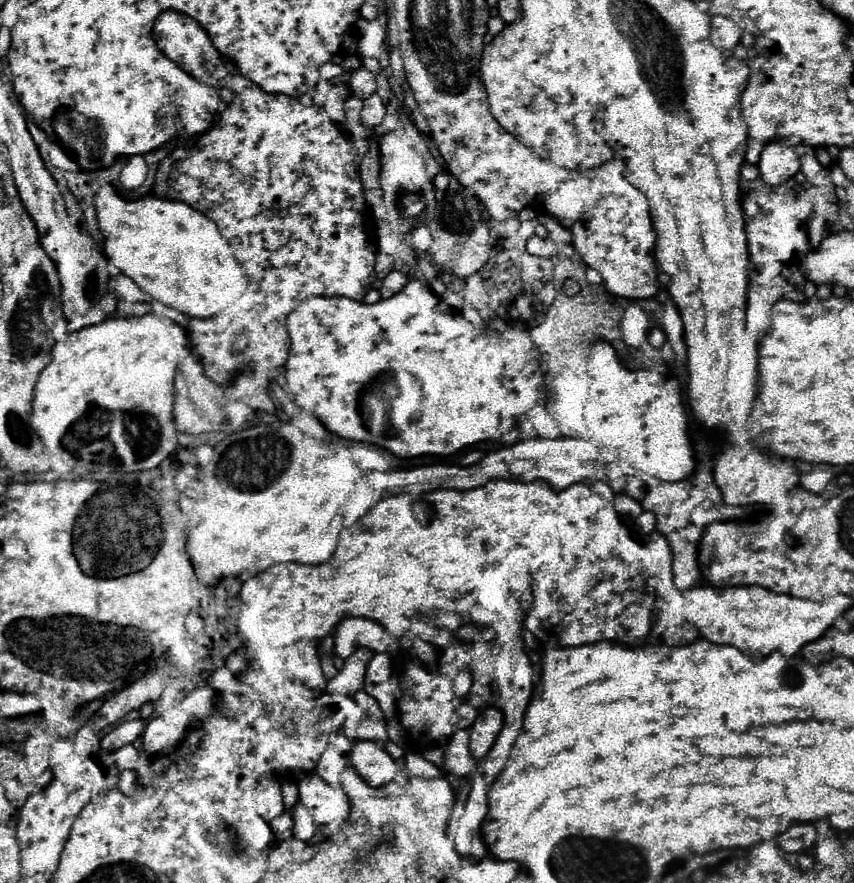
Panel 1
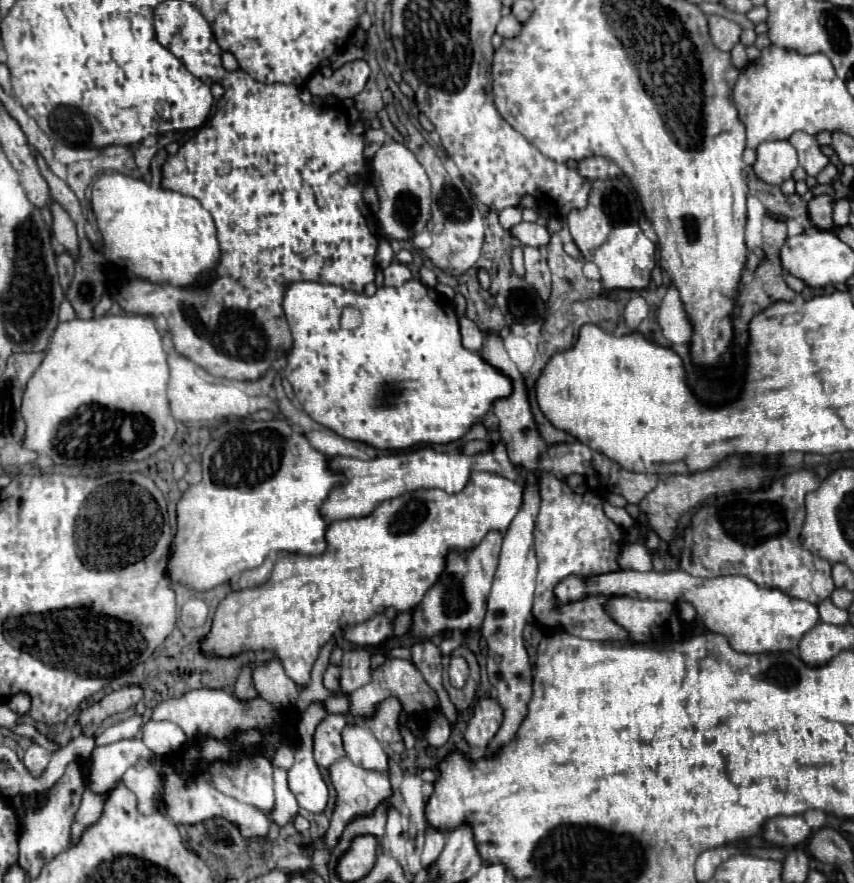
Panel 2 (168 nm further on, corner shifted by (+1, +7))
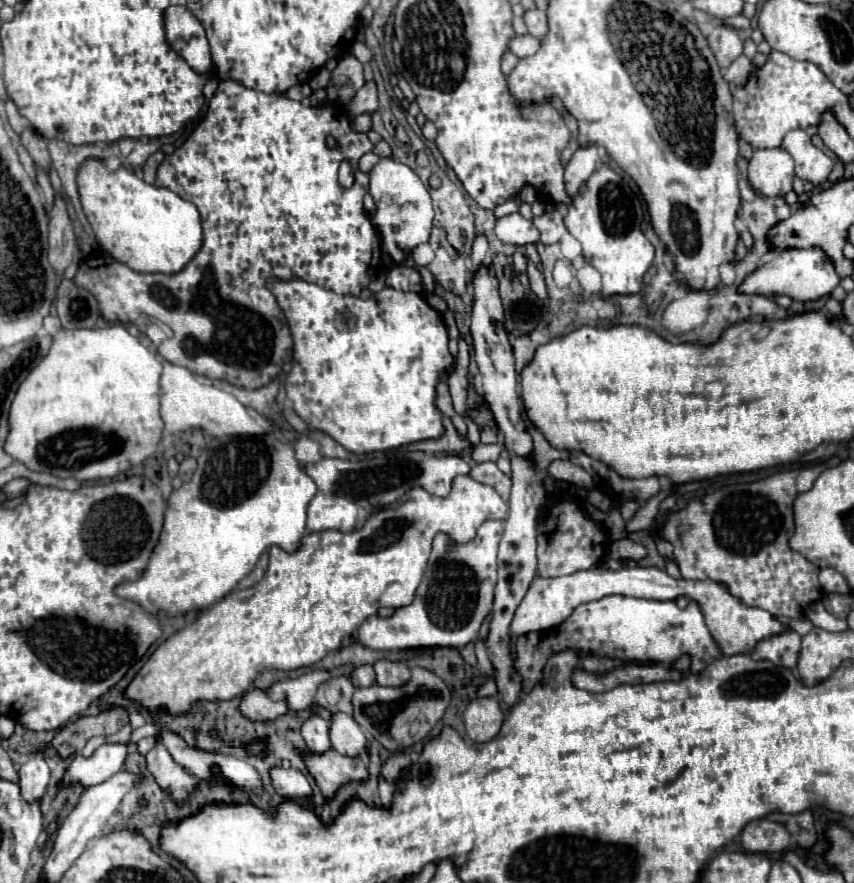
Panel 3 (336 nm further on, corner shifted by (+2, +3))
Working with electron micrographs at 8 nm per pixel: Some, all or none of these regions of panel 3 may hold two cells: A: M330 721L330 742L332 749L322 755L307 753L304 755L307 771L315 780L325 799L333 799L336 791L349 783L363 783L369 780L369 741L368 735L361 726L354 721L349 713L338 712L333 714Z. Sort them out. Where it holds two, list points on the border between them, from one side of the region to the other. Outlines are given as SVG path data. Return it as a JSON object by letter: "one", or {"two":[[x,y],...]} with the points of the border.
{"A":{"two":[[332,749],[351,757],[365,752],[367,754]]}}

